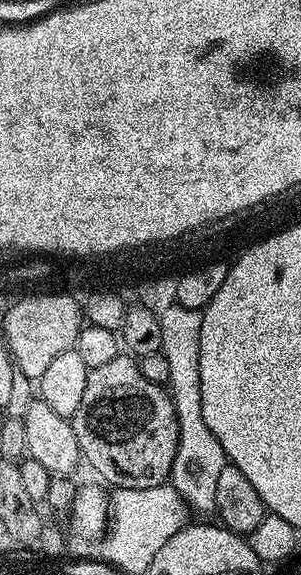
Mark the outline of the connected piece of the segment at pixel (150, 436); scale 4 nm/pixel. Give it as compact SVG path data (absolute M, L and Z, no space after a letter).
M118 355L111 359L109 363L102 364L101 367L97 367L88 372L87 382L85 383L85 396L81 398L81 407L77 407L74 417L70 418L70 423L75 432L75 441L79 445L82 460L86 464L88 461L111 484L111 487L118 487L120 489L148 489L149 487L168 484L171 468L173 467L173 459L177 455L177 439L179 438L177 411L173 407L173 399L171 398L170 392L164 386L145 379L145 375L141 375L139 362L134 356Z

